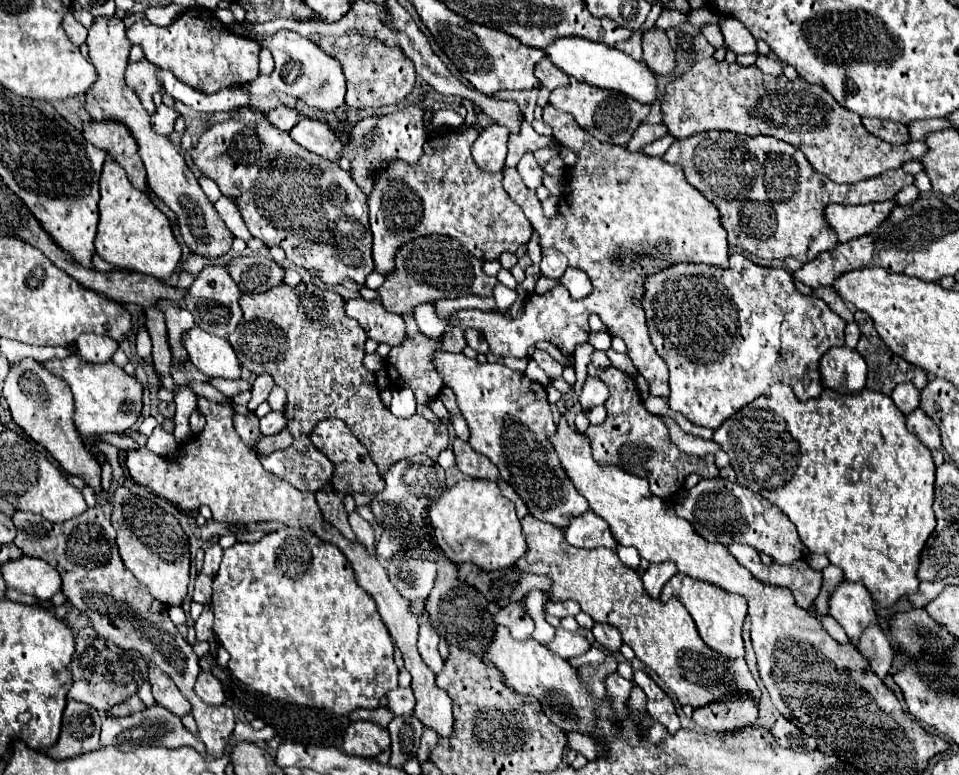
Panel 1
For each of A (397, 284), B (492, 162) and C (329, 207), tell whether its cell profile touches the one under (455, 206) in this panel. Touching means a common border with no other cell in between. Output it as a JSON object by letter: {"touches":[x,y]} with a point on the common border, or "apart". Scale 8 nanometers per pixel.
{"A":{"touches":[432,234]},"B":{"touches":[475,161]},"C":{"touches":[371,233]}}

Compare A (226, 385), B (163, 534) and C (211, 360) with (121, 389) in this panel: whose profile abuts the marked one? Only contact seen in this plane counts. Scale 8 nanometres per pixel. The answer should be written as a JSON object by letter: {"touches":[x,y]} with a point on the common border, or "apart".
{"A":"apart","B":"apart","C":"apart"}

